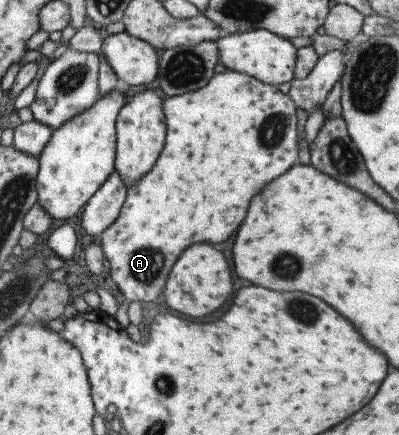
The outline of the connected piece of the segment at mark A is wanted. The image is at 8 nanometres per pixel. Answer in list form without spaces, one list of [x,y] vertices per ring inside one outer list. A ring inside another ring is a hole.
[[[228,70],[221,74],[213,74],[207,84],[194,92],[182,93],[173,97],[166,97],[163,100],[163,114],[165,114],[165,140],[157,160],[147,174],[143,174],[137,182],[133,182],[126,190],[126,196],[117,214],[117,218],[99,234],[99,245],[104,255],[105,273],[119,289],[121,296],[125,298],[125,302],[158,302],[161,299],[161,292],[165,286],[165,280],[177,261],[182,251],[195,242],[205,242],[206,244],[221,244],[225,242],[235,228],[239,226],[241,220],[245,217],[249,200],[273,178],[281,176],[283,172],[287,172],[294,163],[297,162],[297,120],[294,103],[289,99],[288,95],[281,94],[274,85],[264,84],[259,80],[246,76],[245,74]]]

